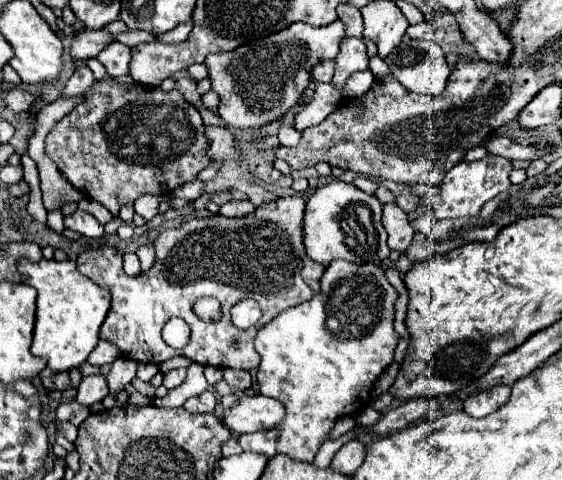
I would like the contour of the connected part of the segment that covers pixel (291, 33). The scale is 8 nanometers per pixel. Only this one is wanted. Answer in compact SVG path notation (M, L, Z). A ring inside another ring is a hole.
M333 21L325 27L293 23L287 29L261 39L263 43L207 55L205 67L209 69L211 89L221 99L217 113L223 123L241 131L255 131L283 119L283 115L301 101L311 81L311 69L319 61L333 59L339 53L341 33L345 33L341 21Z

